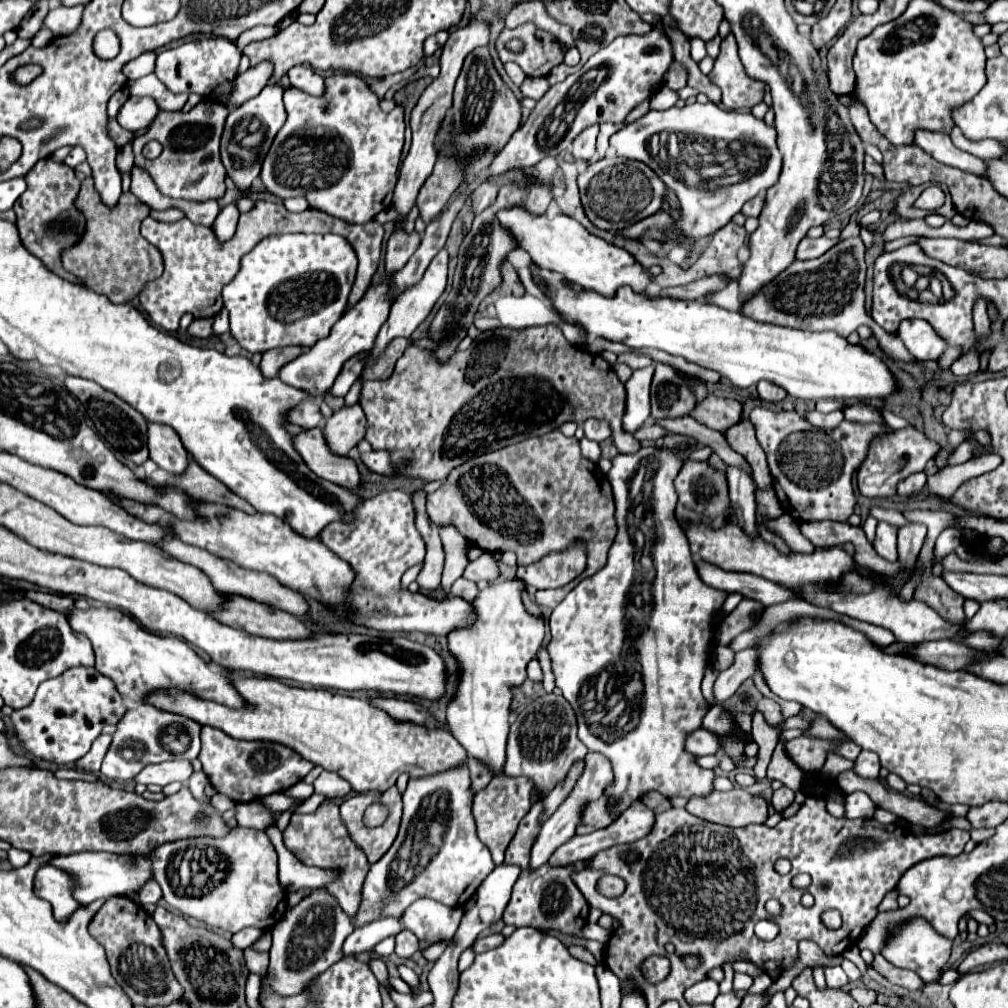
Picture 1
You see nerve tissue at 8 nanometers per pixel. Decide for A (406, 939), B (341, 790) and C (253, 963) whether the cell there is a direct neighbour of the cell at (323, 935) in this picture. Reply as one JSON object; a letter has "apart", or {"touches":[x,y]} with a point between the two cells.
{"A":"apart","B":"apart","C":{"touches":[267,966]}}

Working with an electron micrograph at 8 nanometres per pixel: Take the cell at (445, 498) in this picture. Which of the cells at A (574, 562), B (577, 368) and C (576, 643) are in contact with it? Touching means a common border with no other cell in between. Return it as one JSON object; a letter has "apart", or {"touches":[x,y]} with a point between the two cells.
{"A":{"touches":[574,577]},"B":{"touches":[499,448]},"C":{"touches":[609,548]}}

